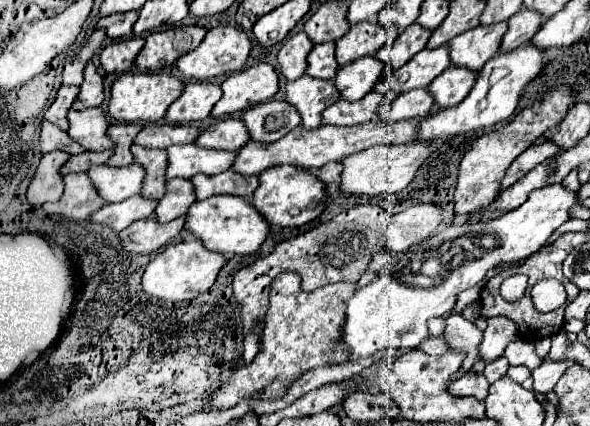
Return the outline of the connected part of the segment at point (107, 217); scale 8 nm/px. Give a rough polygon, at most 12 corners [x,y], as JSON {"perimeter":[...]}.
{"perimeter":[[132,196],[102,206],[90,220],[124,230],[154,216],[158,200]]}

